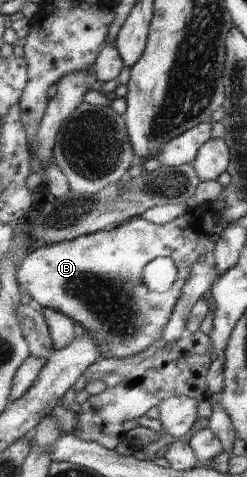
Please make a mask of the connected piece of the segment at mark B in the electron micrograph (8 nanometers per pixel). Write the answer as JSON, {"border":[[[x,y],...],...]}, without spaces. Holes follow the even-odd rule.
{"border":[[[204,202],[195,208],[187,207],[183,216],[167,224],[155,224],[137,217],[110,231],[99,231],[72,241],[32,248],[18,268],[18,283],[33,298],[37,307],[59,310],[73,322],[82,325],[85,333],[89,332],[97,340],[105,358],[127,358],[147,352],[147,348],[164,341],[165,327],[182,299],[183,288],[191,278],[191,268],[197,260],[203,260],[203,256],[212,255],[223,238],[223,232],[229,228],[230,223],[221,218],[225,208],[224,205],[220,207],[220,202]],[[158,258],[171,258],[179,275],[175,284],[162,293],[152,291],[144,281],[145,267]]]}

